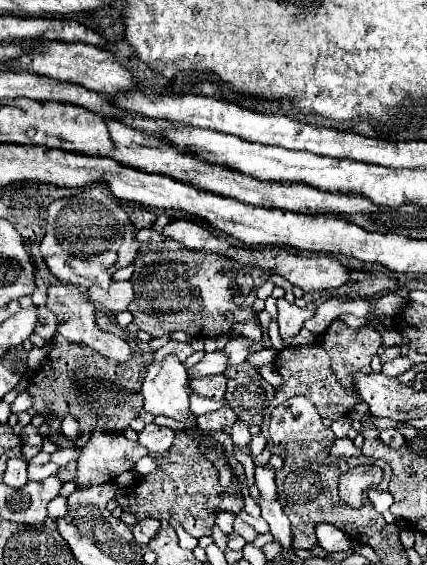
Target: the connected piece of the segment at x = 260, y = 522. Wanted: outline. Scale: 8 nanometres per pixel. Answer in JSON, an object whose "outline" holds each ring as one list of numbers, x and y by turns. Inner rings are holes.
{"outline":[[245,511,237,514,239,518,247,522,250,526,253,526,259,534,264,534,270,532,269,524,260,516,257,518,252,517,251,515,245,513]]}

